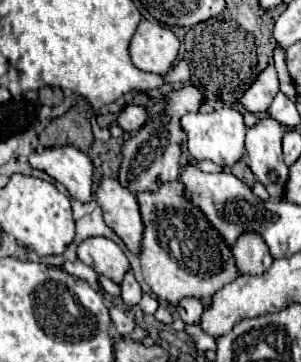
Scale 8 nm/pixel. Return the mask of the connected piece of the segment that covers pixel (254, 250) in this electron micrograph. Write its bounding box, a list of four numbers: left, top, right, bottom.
[232,234,272,276]

